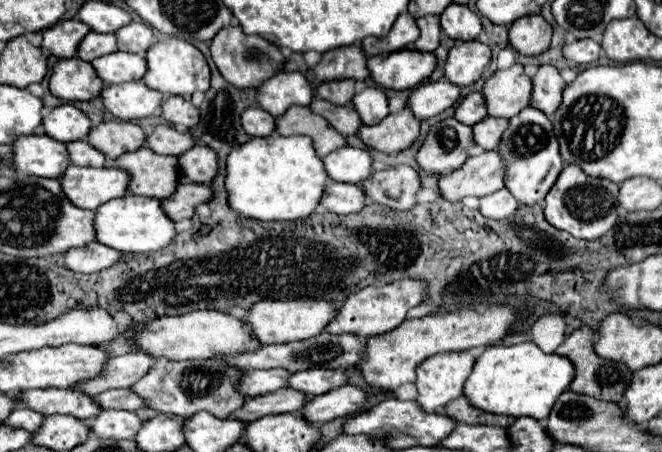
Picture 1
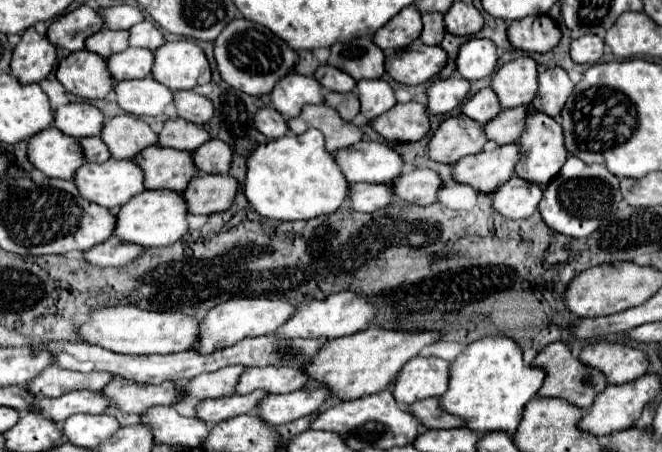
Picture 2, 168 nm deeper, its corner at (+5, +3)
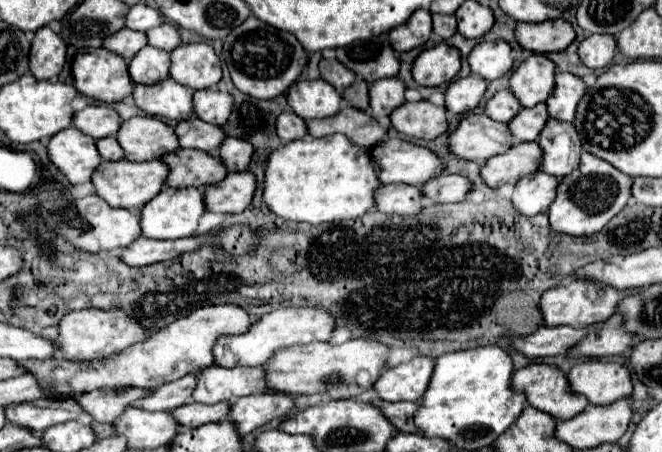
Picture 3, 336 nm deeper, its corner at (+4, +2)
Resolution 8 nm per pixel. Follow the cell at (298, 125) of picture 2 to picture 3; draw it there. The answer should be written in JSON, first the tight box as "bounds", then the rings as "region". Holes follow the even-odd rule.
{"bounds":[308,106,386,148],"region":[[[344,106],[334,118],[322,118],[322,120],[310,120],[308,122],[308,134],[314,138],[330,136],[336,132],[346,134],[350,140],[358,142],[358,146],[372,148],[378,142],[382,142],[386,128],[380,126],[364,110],[358,110],[352,106]]]}

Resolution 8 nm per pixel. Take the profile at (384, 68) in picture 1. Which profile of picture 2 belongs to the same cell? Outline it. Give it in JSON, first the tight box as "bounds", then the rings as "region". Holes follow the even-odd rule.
{"bounds":[385,43,447,85],"region":[[[423,43],[411,45],[393,57],[385,59],[385,71],[403,85],[419,85],[435,77],[447,61],[441,47],[427,47]]]}

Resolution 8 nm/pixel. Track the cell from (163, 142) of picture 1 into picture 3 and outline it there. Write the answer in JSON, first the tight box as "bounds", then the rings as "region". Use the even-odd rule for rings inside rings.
{"bounds":[176,118,226,152],"region":[[[188,118],[176,126],[176,134],[182,148],[214,152],[224,142],[226,134],[220,126],[208,124],[200,118]]]}

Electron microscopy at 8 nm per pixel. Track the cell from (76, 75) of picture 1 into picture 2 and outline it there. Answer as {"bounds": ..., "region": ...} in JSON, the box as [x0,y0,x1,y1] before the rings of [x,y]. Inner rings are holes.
{"bounds":[55,49,113,99],"region":[[[85,49],[63,59],[55,75],[67,93],[81,99],[105,99],[113,91],[113,79],[109,77],[105,59]]]}

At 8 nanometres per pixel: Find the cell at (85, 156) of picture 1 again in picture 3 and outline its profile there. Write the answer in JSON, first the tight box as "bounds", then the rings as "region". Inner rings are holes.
{"bounds":[96,136,124,160],"region":[[[108,136],[96,142],[98,152],[102,156],[102,160],[122,160],[124,158],[124,150],[118,146],[116,136]]]}

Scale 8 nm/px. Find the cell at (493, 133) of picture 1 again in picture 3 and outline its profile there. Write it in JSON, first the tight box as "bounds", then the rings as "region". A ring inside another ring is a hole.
{"bounds":[510,104,548,142],"region":[[[538,104],[532,108],[522,108],[510,122],[510,132],[514,134],[514,138],[518,138],[518,142],[530,142],[530,140],[538,140],[538,134],[542,132],[542,126],[548,120],[548,112],[546,112],[546,104]]]}

